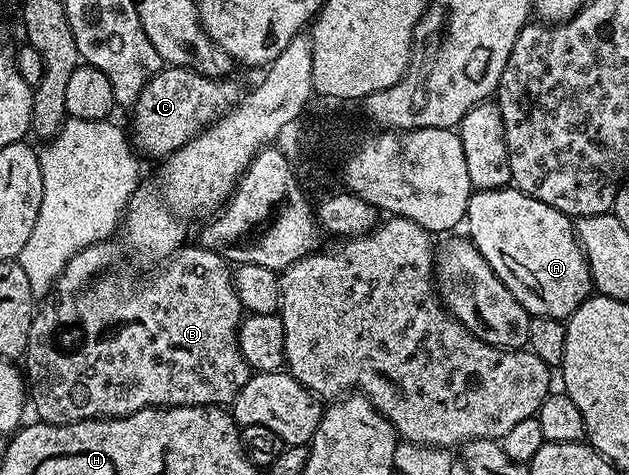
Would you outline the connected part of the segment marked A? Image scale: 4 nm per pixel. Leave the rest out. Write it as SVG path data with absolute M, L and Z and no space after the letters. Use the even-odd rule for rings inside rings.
M505 187L502 189L478 189L473 192L472 197L468 201L466 226L467 225L468 230L466 230L466 236L468 240L471 241L473 247L480 252L482 259L486 259L486 263L490 263L494 275L498 275L498 279L502 279L502 283L506 283L510 295L514 295L514 299L518 299L518 303L522 303L522 307L526 307L526 311L532 317L553 317L559 321L564 321L571 317L572 312L593 292L590 267L586 263L584 253L581 251L580 244L576 238L573 218L566 216L561 209L550 207L550 203L542 203L538 199L526 195L521 189L515 187Z

